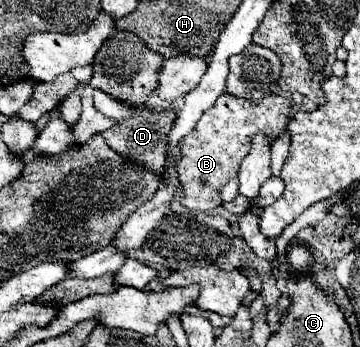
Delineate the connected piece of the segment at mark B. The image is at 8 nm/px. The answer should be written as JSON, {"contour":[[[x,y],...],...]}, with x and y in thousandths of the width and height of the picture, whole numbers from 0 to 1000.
{"contour":[[[633,265],[606,277],[600,300],[567,323],[544,369],[500,409],[500,467],[489,484],[500,548],[511,559],[500,582],[528,605],[556,611],[611,594],[611,542],[628,530],[628,519],[661,507],[667,467],[694,438],[700,392],[728,380],[750,398],[750,409],[761,409],[794,380],[806,323],[811,294],[783,277],[733,277],[722,294],[689,294],[683,282],[644,277]]]}

